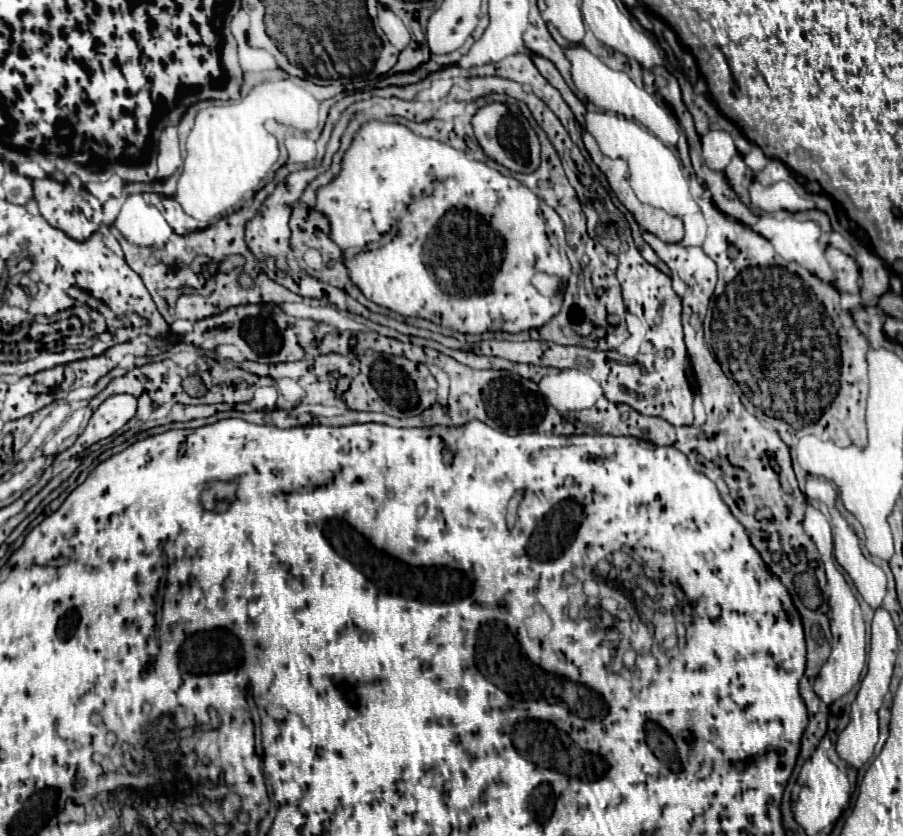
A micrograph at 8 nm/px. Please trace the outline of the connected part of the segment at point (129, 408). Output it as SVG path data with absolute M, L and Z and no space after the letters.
M116 395L116 397L108 397L92 415L90 423L86 425L84 433L76 439L76 443L66 449L64 453L60 453L56 457L58 461L70 459L76 453L82 453L86 447L90 447L92 443L110 437L112 433L116 433L126 421L130 421L136 413L136 399L132 395Z

